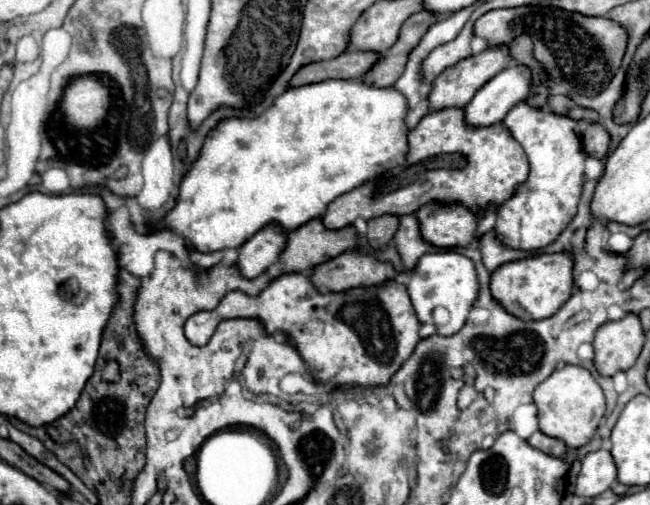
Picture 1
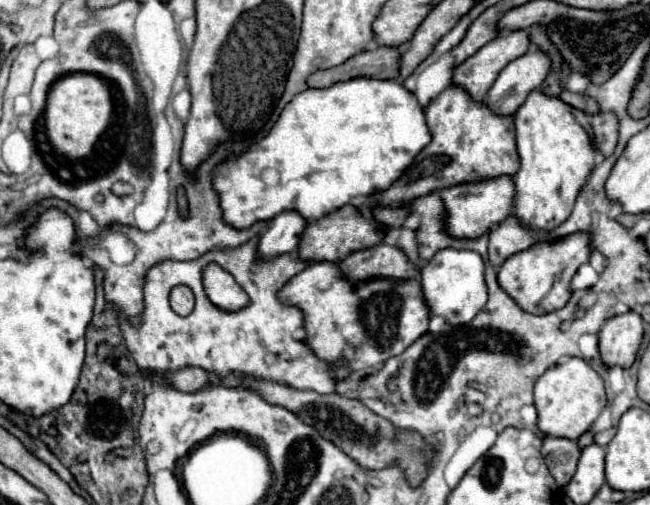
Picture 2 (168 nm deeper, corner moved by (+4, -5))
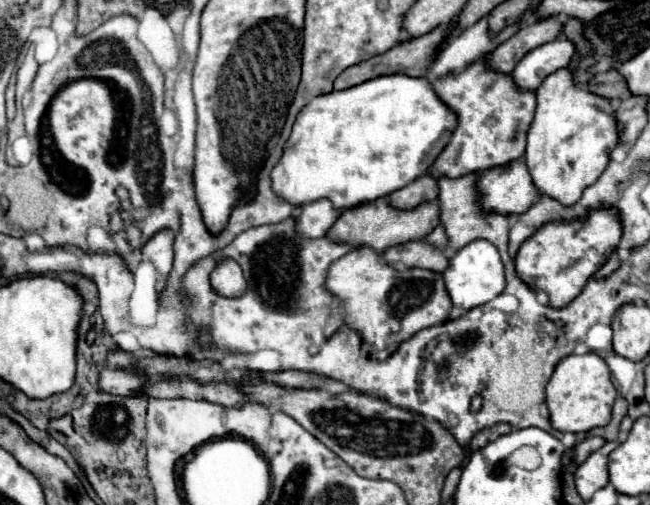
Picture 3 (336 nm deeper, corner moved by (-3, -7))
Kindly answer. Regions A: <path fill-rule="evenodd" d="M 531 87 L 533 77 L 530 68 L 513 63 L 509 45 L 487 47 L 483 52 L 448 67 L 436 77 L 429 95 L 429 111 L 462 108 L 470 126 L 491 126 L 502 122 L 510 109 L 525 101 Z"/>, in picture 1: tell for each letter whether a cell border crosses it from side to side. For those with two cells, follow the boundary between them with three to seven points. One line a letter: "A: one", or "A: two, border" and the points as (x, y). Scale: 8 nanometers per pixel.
A: two, border (513, 64), (509, 64), (498, 71), (462, 108)

